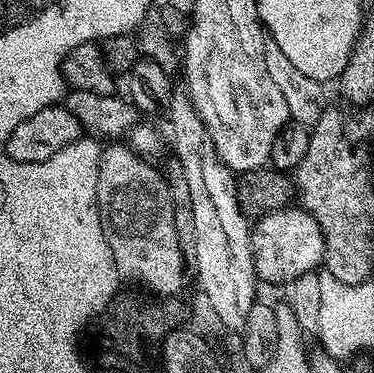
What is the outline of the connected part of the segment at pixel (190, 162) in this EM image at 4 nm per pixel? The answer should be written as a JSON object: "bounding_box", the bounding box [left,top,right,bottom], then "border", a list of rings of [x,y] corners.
{"bounding_box":[169,90,257,334],"border":[[[175,90],[171,94],[171,102],[169,107],[169,114],[171,114],[171,136],[169,132],[169,140],[175,143],[174,159],[184,168],[185,177],[189,180],[190,198],[193,200],[193,217],[194,217],[194,237],[197,238],[197,252],[193,261],[193,267],[195,272],[199,275],[199,284],[203,287],[203,296],[207,299],[209,307],[215,311],[215,316],[228,328],[231,332],[236,334],[242,333],[247,327],[249,322],[249,310],[253,310],[253,306],[257,302],[257,296],[255,296],[255,284],[257,285],[257,277],[255,274],[255,259],[253,258],[253,250],[251,249],[251,233],[253,231],[252,225],[249,223],[248,216],[241,210],[241,206],[237,202],[237,194],[235,193],[235,181],[237,179],[236,173],[232,169],[225,166],[225,162],[221,162],[221,158],[217,154],[217,150],[213,146],[211,141],[211,135],[209,130],[205,126],[205,122],[197,114],[197,110],[191,104],[191,98],[187,95],[186,91]]]}

